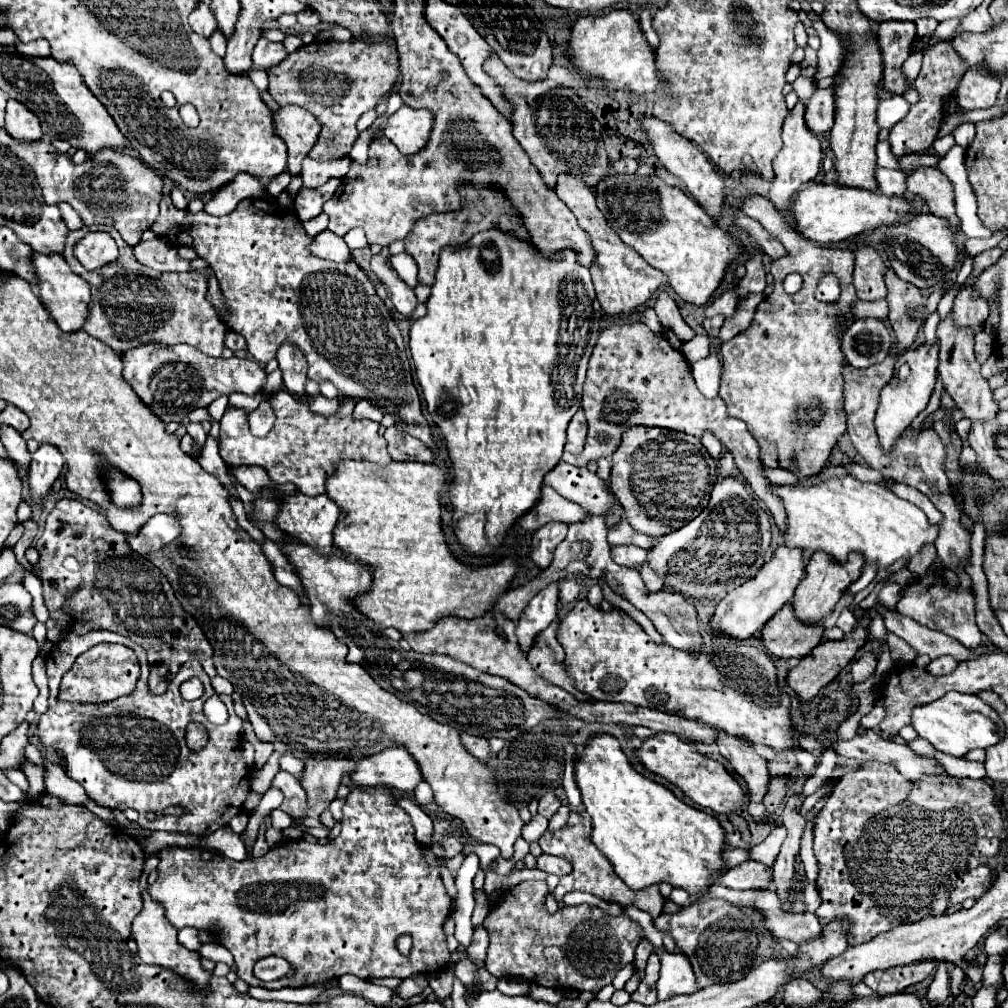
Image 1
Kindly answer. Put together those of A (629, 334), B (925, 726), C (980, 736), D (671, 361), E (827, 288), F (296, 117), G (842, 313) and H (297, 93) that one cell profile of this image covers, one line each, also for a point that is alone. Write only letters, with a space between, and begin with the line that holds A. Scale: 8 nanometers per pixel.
A D
B C
E
F
G
H

